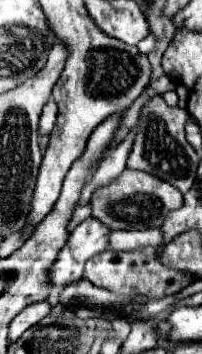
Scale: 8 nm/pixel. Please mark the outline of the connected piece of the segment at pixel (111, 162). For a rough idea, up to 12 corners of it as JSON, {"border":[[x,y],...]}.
{"border":[[135,129],[101,161],[83,187],[81,203],[125,171]]}

